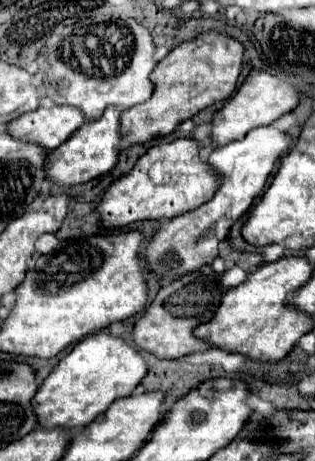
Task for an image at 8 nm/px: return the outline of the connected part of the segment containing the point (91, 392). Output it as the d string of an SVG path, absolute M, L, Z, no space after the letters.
M108 331L94 333L94 335L84 337L66 357L60 359L56 369L44 379L44 383L36 391L36 395L32 399L32 407L34 407L34 413L40 419L40 425L84 427L84 425L92 423L96 417L100 417L102 413L106 413L108 407L116 399L130 395L138 387L138 383L144 379L146 373L148 373L148 365L146 365L146 361L142 359L142 355L138 353L138 349L134 345L126 343L122 337L116 337Z

